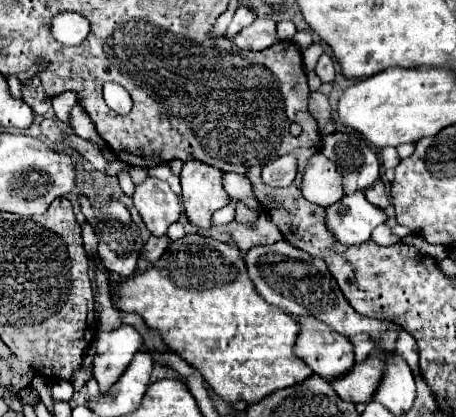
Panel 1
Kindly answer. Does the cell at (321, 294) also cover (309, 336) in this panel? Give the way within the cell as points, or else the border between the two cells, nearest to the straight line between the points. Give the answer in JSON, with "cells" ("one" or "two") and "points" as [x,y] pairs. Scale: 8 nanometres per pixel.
{"cells":"two","points":[[298,317],[316,318],[330,326],[335,332],[350,339]]}

